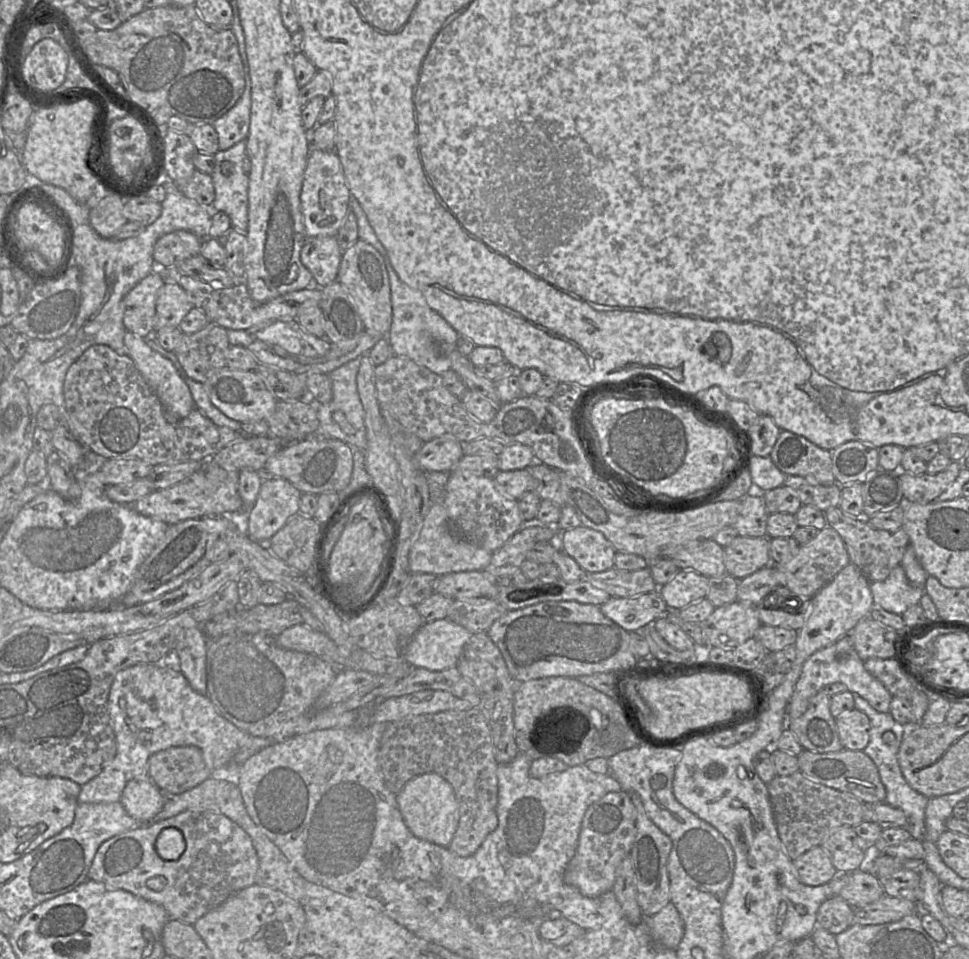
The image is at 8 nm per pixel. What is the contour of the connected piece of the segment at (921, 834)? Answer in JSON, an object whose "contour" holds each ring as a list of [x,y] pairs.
{"contour":[[[854,695],[855,708],[864,712],[870,720],[870,741],[863,752],[869,756],[877,766],[881,782],[886,789],[884,803],[902,810],[907,818],[906,829],[911,838],[923,841],[925,839],[925,809],[929,798],[915,791],[905,780],[898,762],[898,751],[906,733],[906,727],[889,714],[877,711],[865,699]]]}

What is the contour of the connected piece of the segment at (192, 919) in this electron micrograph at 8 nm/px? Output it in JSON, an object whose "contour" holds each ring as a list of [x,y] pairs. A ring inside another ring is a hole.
{"contour":[[[186,810],[171,818],[154,819],[149,823],[143,823],[136,829],[123,832],[104,841],[93,858],[88,879],[125,890],[158,904],[166,910],[170,919],[193,926],[198,919],[224,903],[235,893],[255,885],[258,868],[259,861],[256,850],[250,837],[240,826],[221,814]],[[166,828],[178,829],[184,837],[186,848],[177,860],[164,860],[155,850],[158,835]]]}

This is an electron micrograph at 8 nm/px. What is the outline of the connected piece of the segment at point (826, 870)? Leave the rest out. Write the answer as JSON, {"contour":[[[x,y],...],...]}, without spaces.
{"contour":[[[815,846],[793,860],[793,865],[799,880],[809,886],[826,884],[839,874],[821,846]]]}

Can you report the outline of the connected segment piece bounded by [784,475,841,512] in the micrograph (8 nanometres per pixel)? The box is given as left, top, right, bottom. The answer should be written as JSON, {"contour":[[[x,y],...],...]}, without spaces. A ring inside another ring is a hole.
{"contour":[[[787,475],[784,485],[797,492],[802,504],[813,505],[823,512],[830,507],[839,507],[841,486],[837,483],[832,485],[820,485],[802,476]]]}

